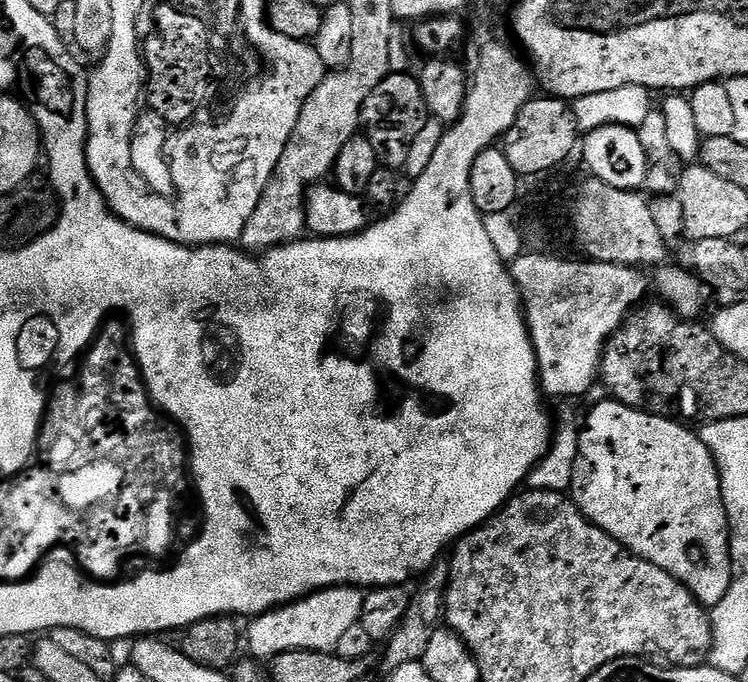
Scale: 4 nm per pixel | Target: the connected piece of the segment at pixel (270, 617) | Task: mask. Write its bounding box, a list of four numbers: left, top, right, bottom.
[246,586,365,658]

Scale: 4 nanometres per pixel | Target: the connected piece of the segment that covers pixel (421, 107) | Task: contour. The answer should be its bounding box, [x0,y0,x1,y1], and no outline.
[360,71,430,169]

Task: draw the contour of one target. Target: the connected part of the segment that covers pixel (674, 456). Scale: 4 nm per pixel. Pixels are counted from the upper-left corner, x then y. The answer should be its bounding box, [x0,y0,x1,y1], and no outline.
[570,398,732,610]

